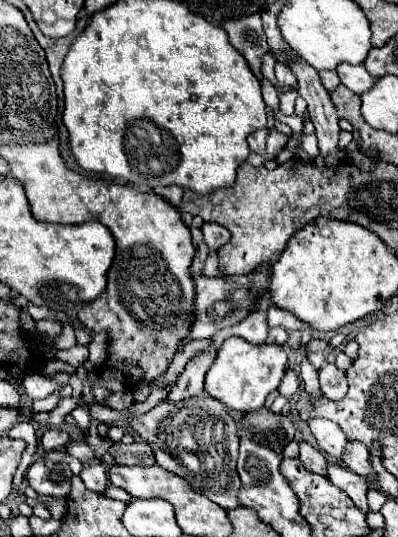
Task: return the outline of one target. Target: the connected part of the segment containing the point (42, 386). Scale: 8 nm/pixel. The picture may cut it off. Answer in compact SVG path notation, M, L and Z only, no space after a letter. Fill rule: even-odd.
M34 372L25 375L21 380L21 388L27 392L29 398L39 400L39 398L47 398L49 394L59 390L59 384L52 378Z

